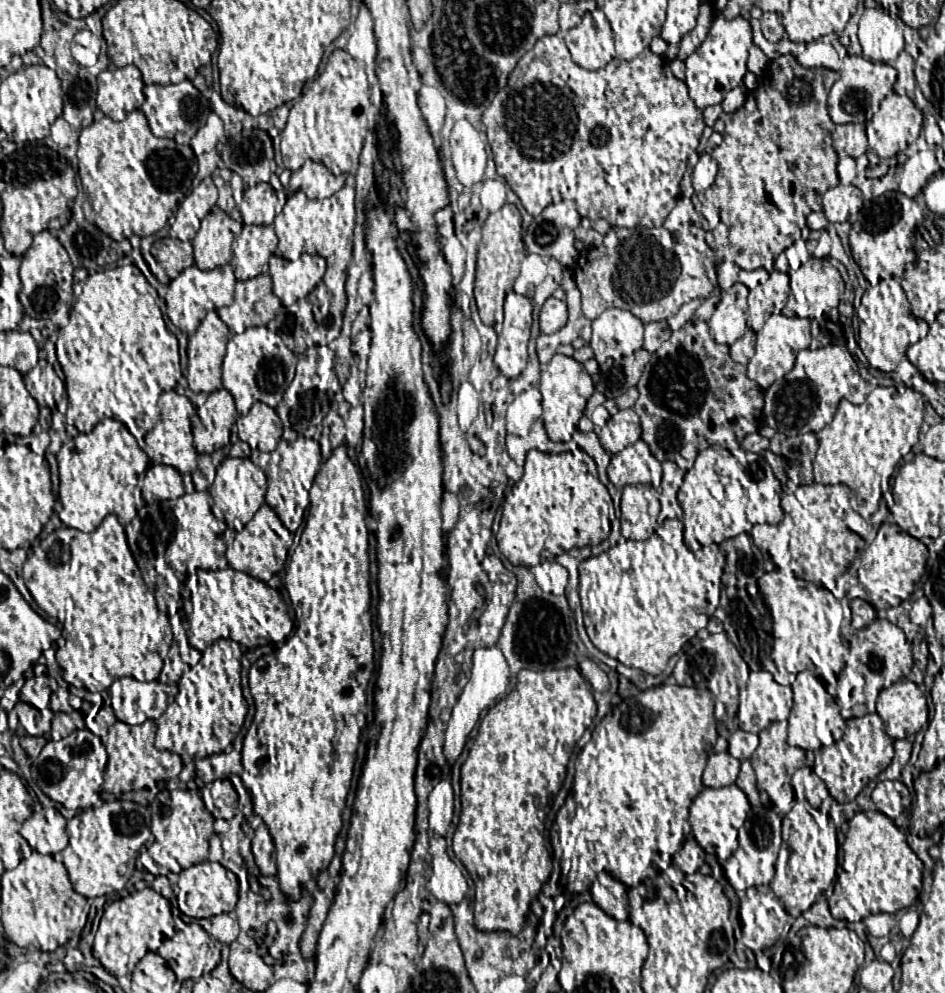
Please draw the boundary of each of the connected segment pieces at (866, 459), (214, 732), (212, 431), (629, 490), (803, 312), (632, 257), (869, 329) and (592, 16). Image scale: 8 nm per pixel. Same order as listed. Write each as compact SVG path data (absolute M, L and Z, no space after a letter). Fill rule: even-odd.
M904 383L892 387L876 387L866 403L852 405L842 399L830 425L818 435L818 453L813 461L814 482L823 485L848 485L858 497L860 515L868 521L882 499L884 485L889 485L900 459L918 443L918 433L924 417L920 393Z
M230 638L220 639L202 652L200 662L188 672L183 673L177 683L179 690L175 698L177 703L169 704L164 714L156 720L157 731L154 745L157 749L175 752L182 759L183 757L184 759L202 759L212 754L222 753L234 741L248 711L241 688L242 656L240 645Z
M218 389L208 395L206 402L197 408L191 418L193 445L198 453L212 454L230 445L232 425L238 413L234 399L226 389Z
M637 484L623 488L621 495L621 534L626 539L644 541L659 526L659 493L652 487Z
M810 257L810 261L800 265L800 268L789 273L791 293L788 297L782 314L787 317L798 316L816 320L822 327L826 326L828 313L838 307L840 293L844 291L844 281L836 267L830 265L828 259L816 259Z
M678 199L676 207L666 217L664 225L658 229L618 229L612 227L604 243L596 249L588 249L580 255L578 265L574 267L574 279L578 289L582 291L582 313L586 319L594 321L598 319L598 313L602 309L618 307L634 313L644 325L670 319L678 313L678 309L692 301L692 299L708 299L712 291L718 287L716 283L716 255L704 241L704 229L700 223L698 213L694 211L694 205L690 199Z
M882 277L882 281L878 281L878 285L875 287L872 287L868 280L867 282L868 288L864 289L861 305L856 310L860 321L858 345L874 369L890 373L896 369L896 365L902 359L906 359L906 349L926 337L929 326L922 319L910 318L910 303L900 281L894 281L890 277ZM892 287L893 291L891 290Z
M598 9L584 15L582 23L570 29L564 39L572 59L584 69L602 69L614 57L614 35L606 15Z

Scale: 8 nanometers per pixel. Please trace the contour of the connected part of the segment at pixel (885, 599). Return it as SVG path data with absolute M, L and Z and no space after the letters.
M882 523L876 539L863 552L858 569L858 581L862 583L866 593L870 591L868 599L876 609L877 617L880 609L898 607L901 602L911 597L916 583L920 581L926 569L926 559L928 559L928 549L922 541L910 537L906 531L902 531L894 523Z

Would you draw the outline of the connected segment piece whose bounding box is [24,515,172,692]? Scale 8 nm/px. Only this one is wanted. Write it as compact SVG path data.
M108 515L92 533L82 533L76 529L66 531L74 531L70 533L70 539L66 539L66 561L34 559L32 549L24 565L24 583L42 611L56 617L56 603L66 603L66 619L62 629L66 643L56 651L56 661L62 669L64 681L78 689L102 692L120 677L134 677L138 681L158 679L162 671L158 645L172 641L172 631L168 617L156 607L154 593L144 585L142 573L128 546L124 527L118 523L116 515Z

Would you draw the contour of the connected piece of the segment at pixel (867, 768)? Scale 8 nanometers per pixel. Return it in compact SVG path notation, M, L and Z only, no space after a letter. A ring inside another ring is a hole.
M876 713L848 719L846 725L842 739L852 755L860 759L862 777L872 781L890 765L894 757L894 739L886 735L884 723Z

